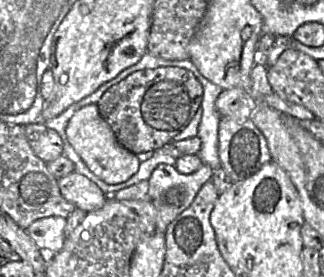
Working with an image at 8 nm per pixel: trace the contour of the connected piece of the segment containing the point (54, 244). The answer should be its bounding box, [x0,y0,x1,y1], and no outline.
[26,216,66,254]

